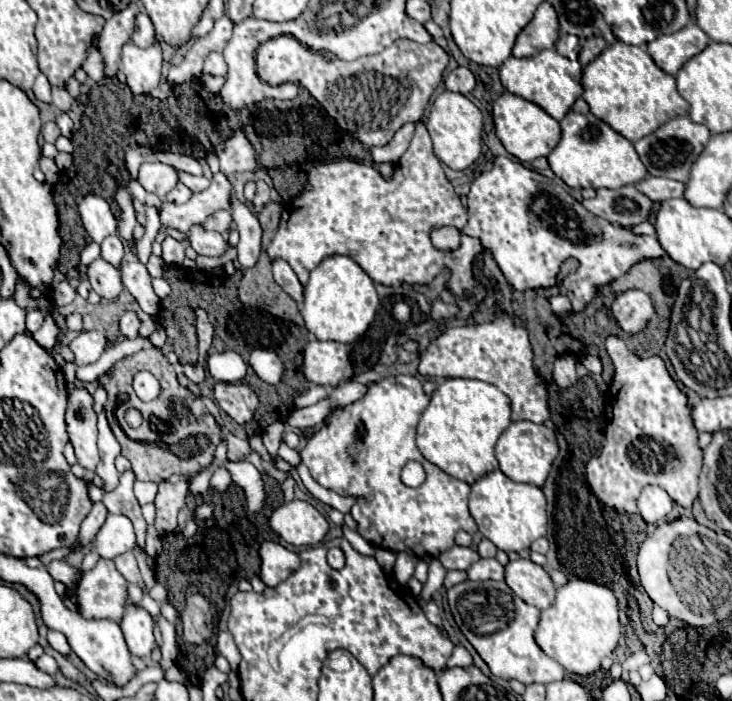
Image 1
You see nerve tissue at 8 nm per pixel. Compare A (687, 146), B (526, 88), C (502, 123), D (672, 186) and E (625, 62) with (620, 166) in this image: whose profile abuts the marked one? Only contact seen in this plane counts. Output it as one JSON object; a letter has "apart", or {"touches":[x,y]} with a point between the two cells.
{"A":{"touches":[640,158]},"B":{"touches":[565,114]},"C":{"touches":[558,141]},"D":{"touches":[642,179]},"E":{"touches":[611,127]}}

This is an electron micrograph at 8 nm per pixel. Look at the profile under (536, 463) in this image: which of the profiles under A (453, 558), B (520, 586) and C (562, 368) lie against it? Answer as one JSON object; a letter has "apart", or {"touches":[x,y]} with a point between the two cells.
{"A":"apart","B":"apart","C":"apart"}

